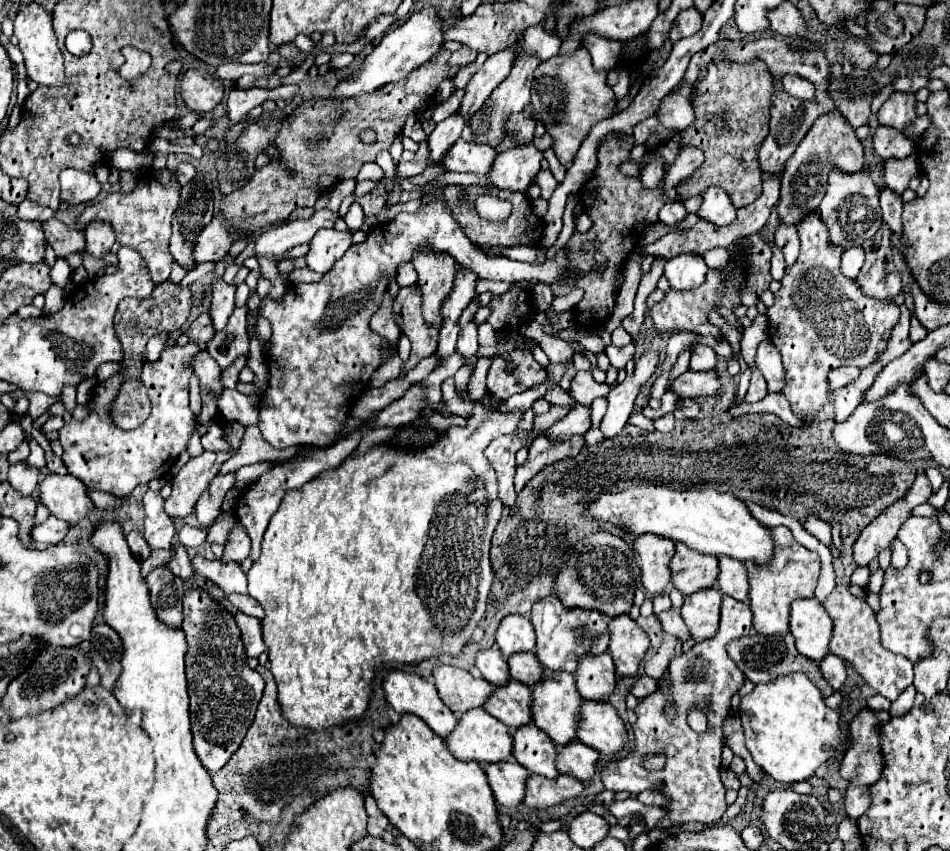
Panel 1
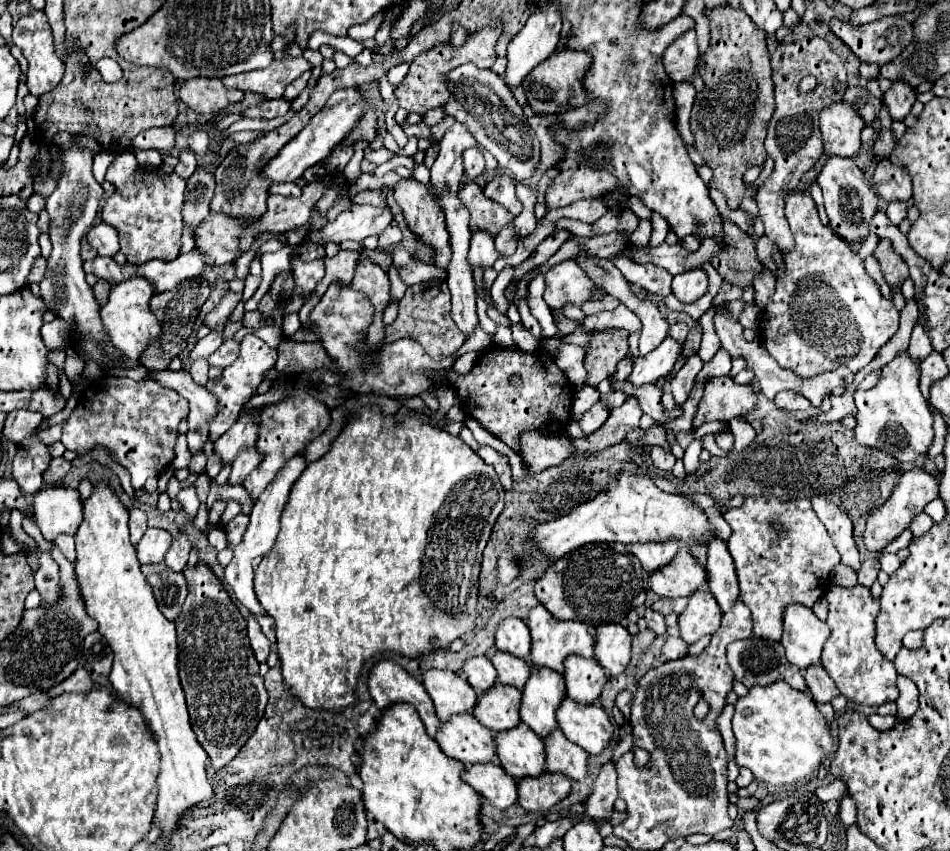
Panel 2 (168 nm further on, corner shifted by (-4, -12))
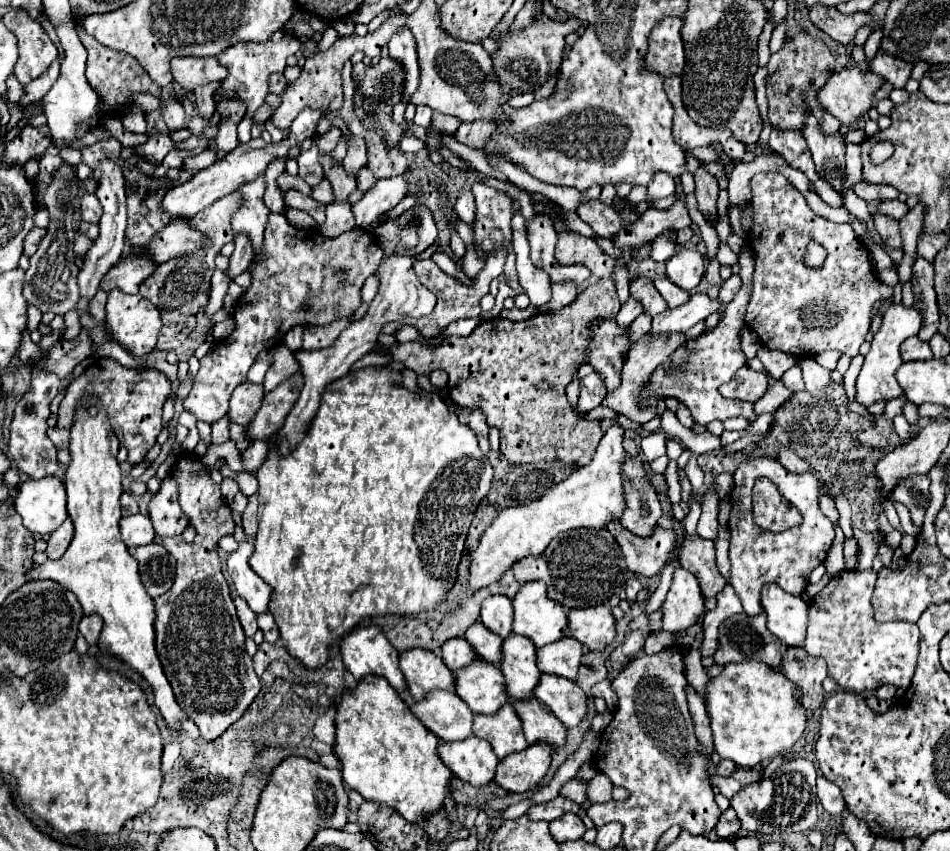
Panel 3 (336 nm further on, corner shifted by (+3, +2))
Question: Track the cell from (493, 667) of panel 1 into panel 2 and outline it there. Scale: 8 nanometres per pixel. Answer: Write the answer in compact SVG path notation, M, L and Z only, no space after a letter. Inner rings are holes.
M487 657L467 659L461 669L463 669L463 673L467 675L467 683L469 683L477 693L487 691L487 689L493 687L495 681L497 681L497 671L495 671L493 663L491 663Z

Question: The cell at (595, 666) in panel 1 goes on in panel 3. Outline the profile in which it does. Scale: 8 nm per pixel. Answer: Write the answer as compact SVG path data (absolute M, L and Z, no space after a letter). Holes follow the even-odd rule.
M564 637L562 641L538 649L538 665L542 673L576 679L582 655L582 645L574 637Z

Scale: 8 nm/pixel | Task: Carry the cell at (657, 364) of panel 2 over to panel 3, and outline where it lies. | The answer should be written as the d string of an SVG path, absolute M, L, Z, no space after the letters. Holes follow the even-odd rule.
M694 293L690 299L676 309L666 309L658 317L652 319L650 337L658 335L670 335L670 333L686 333L690 327L694 327L698 321L706 319L710 313L718 311L720 301L712 301L706 293Z

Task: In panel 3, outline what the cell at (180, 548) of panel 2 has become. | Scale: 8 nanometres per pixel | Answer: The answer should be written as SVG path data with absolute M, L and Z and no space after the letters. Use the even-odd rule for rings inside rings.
M172 475L162 481L160 493L154 495L148 509L158 537L176 537L188 525L186 515L178 505L178 481Z

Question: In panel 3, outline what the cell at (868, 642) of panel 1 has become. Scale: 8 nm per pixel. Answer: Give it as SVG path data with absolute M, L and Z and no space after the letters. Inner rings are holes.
M872 569L842 571L834 575L810 601L810 621L804 649L810 655L822 657L828 663L828 677L852 693L874 691L886 683L906 689L914 675L916 655L919 653L920 631L916 623L874 621L870 603L874 583L876 573Z

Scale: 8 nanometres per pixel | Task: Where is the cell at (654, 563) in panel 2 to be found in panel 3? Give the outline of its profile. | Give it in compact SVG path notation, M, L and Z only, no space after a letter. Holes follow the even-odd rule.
M626 457L624 465L626 469L622 477L624 477L628 507L620 523L636 537L650 537L658 519L662 517L662 505L658 493L654 493L654 487L648 485L644 475L644 461L640 457L638 459Z

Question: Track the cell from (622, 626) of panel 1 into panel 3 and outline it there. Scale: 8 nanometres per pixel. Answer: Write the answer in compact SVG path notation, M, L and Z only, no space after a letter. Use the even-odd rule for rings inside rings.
M596 605L588 609L572 609L568 613L570 635L590 651L604 651L616 637L616 619L610 607Z

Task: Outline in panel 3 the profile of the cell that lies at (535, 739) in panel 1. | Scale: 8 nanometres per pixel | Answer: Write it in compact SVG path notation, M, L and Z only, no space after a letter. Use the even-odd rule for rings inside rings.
M512 701L502 705L502 709L494 715L474 715L472 729L476 737L492 745L492 751L498 755L498 759L504 759L510 753L518 753L528 747L522 733L522 721L518 719Z

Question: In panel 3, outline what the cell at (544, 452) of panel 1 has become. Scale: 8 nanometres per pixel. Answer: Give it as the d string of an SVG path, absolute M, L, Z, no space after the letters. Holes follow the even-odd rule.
M676 333L674 337L658 337L658 341L654 341L654 345L646 345L646 335L644 335L638 343L634 343L634 345L630 347L628 357L626 357L626 363L624 363L624 369L622 369L622 383L620 383L618 389L614 389L612 393L606 395L604 403L610 403L610 409L614 409L614 411L620 413L620 415L626 415L628 419L636 421L638 425L650 421L650 419L658 413L658 409L656 409L656 407L650 407L650 409L648 409L648 407L640 407L640 405L638 405L642 387L650 381L650 377L652 377L652 373L656 371L656 367L660 367L662 363L666 363L666 361L670 359L670 355L672 355L684 341L686 341L686 337Z

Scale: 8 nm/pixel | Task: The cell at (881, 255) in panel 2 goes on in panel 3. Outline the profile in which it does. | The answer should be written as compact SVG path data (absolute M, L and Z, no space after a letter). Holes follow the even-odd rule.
M876 215L874 217L874 225L876 225L876 231L882 237L886 247L890 247L890 249L902 249L898 221L894 221L890 217L884 217L884 215Z

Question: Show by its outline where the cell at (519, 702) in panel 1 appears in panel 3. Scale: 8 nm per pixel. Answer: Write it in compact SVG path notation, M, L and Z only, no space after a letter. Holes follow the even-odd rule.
M474 661L456 675L456 693L466 701L472 713L490 715L496 713L506 701L506 681L496 665L486 665L486 661Z

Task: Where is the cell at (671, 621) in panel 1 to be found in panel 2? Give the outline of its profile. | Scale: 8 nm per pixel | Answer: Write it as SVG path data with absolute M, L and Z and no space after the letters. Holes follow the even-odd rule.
M651 607L645 609L643 619L647 621L647 627L649 627L651 631L655 631L657 635L667 633L667 627L665 627L665 619L663 619L663 615L661 615L661 613L655 613Z

